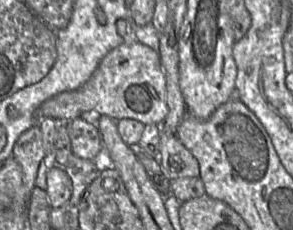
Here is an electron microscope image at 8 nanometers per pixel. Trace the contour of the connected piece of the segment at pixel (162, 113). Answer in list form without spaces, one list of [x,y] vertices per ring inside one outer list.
[[[139,41],[122,43],[101,59],[84,85],[45,100],[36,110],[36,117],[40,121],[45,118],[70,121],[85,112],[107,115],[115,121],[129,118],[144,125],[161,125],[168,115],[168,105],[166,79],[159,53]]]

